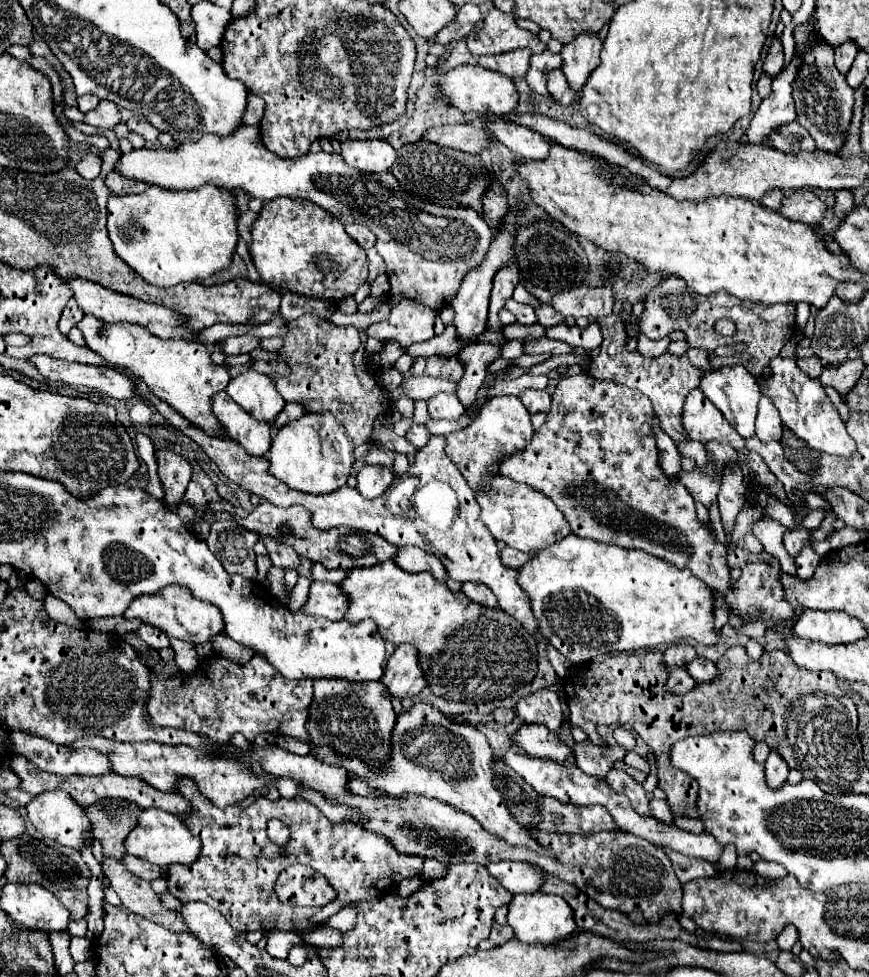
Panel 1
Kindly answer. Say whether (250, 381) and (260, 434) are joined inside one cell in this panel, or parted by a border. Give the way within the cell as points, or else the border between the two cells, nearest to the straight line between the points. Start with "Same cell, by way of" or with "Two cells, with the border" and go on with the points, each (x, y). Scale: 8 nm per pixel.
Two cells, with the border (226, 390), (226, 393), (246, 413), (249, 413), (257, 420), (268, 422)

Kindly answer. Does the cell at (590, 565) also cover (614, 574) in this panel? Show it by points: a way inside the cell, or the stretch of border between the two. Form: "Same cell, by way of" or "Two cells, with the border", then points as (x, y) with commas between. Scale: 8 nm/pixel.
Same cell, by way of (597, 566)

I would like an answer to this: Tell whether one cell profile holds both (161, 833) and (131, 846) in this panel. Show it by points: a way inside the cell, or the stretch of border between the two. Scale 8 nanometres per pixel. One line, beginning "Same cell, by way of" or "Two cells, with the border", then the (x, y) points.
Same cell, by way of (146, 840)

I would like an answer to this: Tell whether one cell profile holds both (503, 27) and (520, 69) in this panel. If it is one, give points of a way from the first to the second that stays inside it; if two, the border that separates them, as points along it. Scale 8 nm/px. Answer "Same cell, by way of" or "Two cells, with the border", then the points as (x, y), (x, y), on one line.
Two cells, with the border (475, 57), (509, 53), (515, 51), (516, 49), (523, 48), (530, 49), (530, 51), (532, 51), (533, 54)

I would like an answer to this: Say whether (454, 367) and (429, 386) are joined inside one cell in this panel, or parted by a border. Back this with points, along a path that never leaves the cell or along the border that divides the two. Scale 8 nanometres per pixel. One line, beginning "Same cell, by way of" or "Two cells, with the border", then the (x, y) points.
Two cells, with the border (412, 376), (439, 377), (456, 382)

